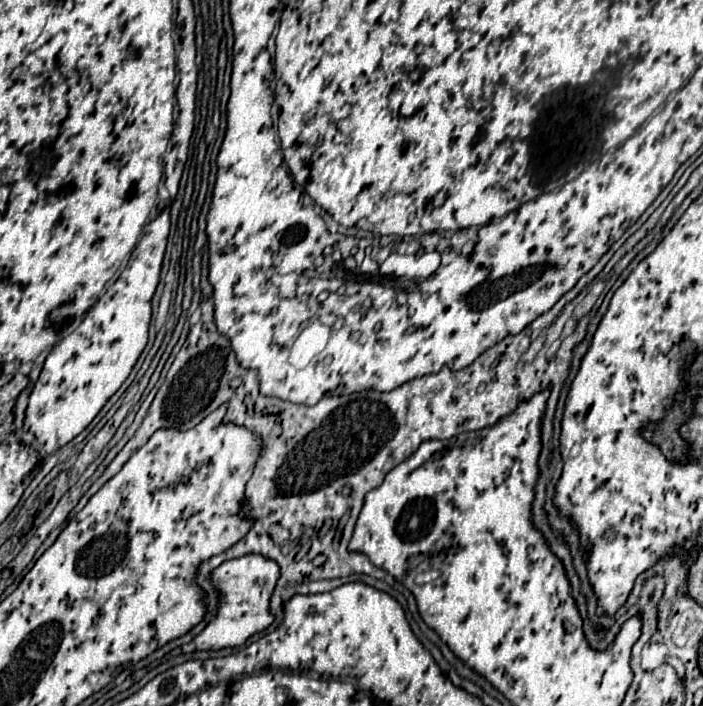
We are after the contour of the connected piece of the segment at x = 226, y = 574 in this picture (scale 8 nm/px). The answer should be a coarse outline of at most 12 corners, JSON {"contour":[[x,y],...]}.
{"contour":[[247,554],[213,570],[223,602],[185,646],[245,644],[273,624],[275,560]]}

